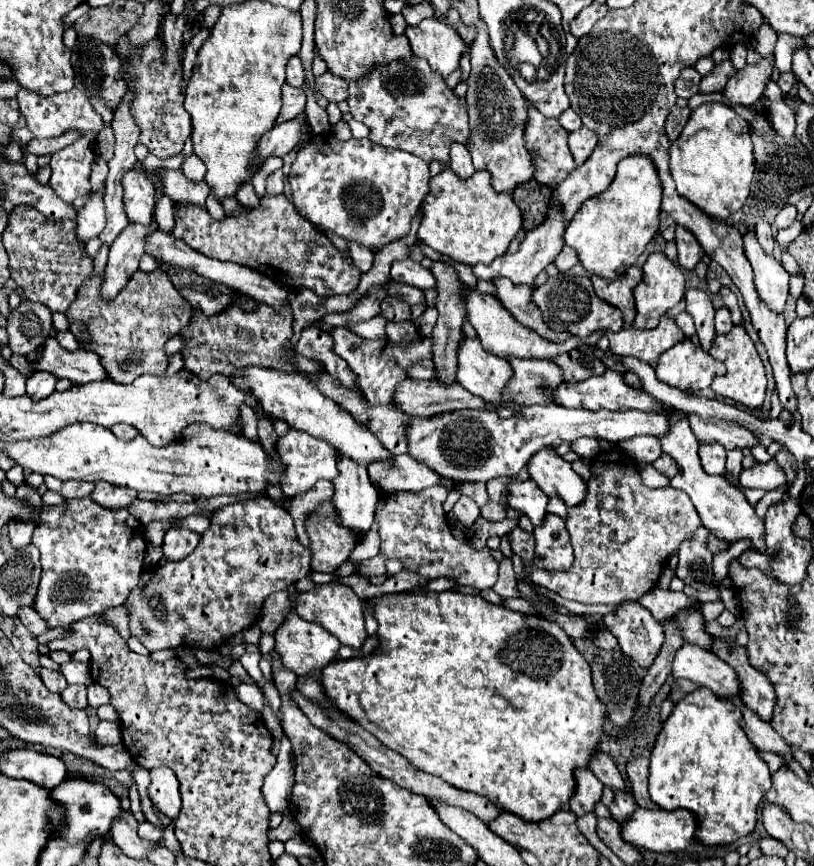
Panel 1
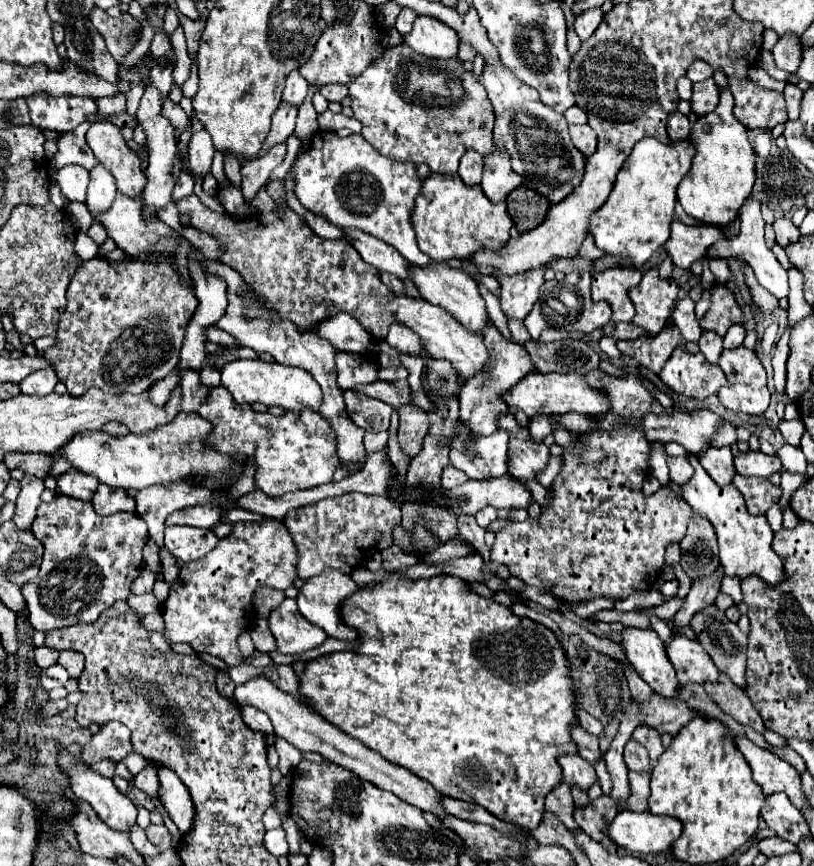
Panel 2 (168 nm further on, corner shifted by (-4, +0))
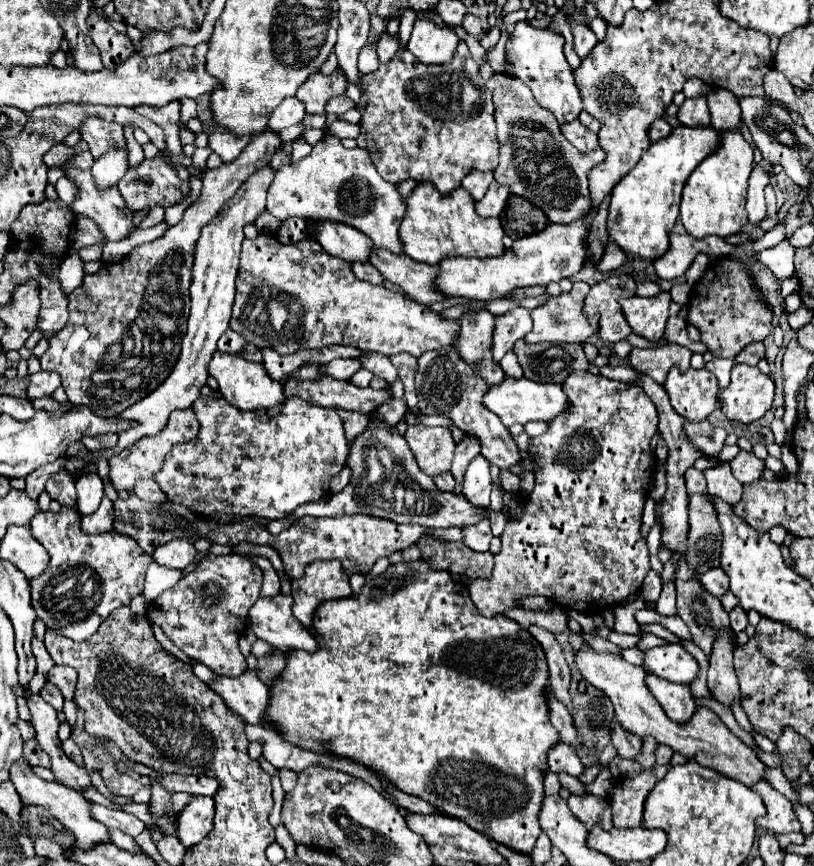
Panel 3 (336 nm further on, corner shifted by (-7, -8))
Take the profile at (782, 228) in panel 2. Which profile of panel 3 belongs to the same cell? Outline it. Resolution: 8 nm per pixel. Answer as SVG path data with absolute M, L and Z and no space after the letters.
M781 241L779 245L758 253L757 258L773 271L779 281L783 281L793 277L793 253L795 249L789 245L789 241Z

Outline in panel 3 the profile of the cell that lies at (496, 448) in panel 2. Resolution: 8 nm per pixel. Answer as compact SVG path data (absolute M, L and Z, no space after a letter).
M477 455L465 471L463 477L463 497L481 509L489 509L489 493L491 493L491 473L487 459Z

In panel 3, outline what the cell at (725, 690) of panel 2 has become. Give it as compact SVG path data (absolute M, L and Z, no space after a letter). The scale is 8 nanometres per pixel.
M723 631L717 635L711 657L709 657L709 669L707 672L707 685L711 689L711 695L719 699L725 705L731 705L731 701L739 701L739 684L733 664L733 637Z

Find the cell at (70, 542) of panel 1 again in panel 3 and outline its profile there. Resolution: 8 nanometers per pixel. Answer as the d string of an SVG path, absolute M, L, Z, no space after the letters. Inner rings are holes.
M65 507L59 513L39 513L31 521L33 537L37 537L51 557L47 569L39 577L29 579L33 609L45 621L47 629L61 631L73 641L89 639L113 609L129 605L133 597L141 595L145 571L151 563L151 555L139 551L133 539L115 531L107 535L85 535L79 523L81 515ZM79 579L89 581L83 593L79 593Z

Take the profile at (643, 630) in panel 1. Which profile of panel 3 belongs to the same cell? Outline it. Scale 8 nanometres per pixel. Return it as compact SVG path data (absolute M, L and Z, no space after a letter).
M647 675L647 687L653 691L653 697L659 701L665 715L673 723L679 723L679 725L687 723L687 719L691 719L691 715L697 709L695 699L689 691L689 685L667 683L665 679Z

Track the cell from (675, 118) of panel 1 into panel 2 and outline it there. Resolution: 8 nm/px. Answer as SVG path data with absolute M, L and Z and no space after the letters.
M674 111L672 117L668 119L668 135L672 141L682 141L688 139L690 135L690 121L686 115L682 115L680 111Z

